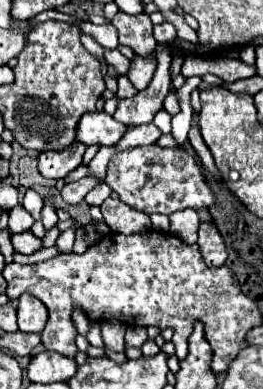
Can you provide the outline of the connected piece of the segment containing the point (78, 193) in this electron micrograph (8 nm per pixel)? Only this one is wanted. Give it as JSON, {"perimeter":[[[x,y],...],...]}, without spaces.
{"perimeter":[[[83,177],[79,181],[73,181],[73,183],[67,183],[63,189],[61,189],[61,195],[67,203],[79,203],[95,185],[99,183],[99,177]]]}

